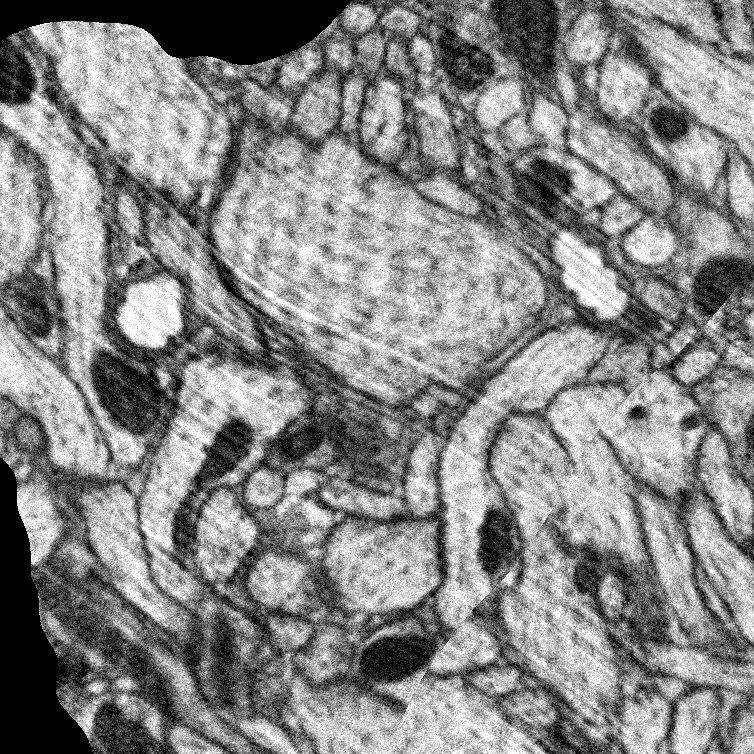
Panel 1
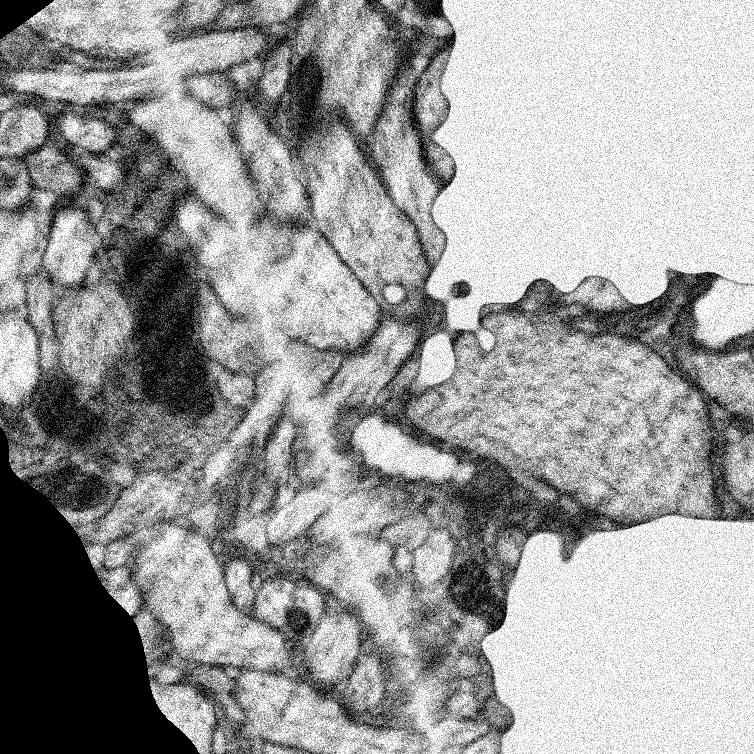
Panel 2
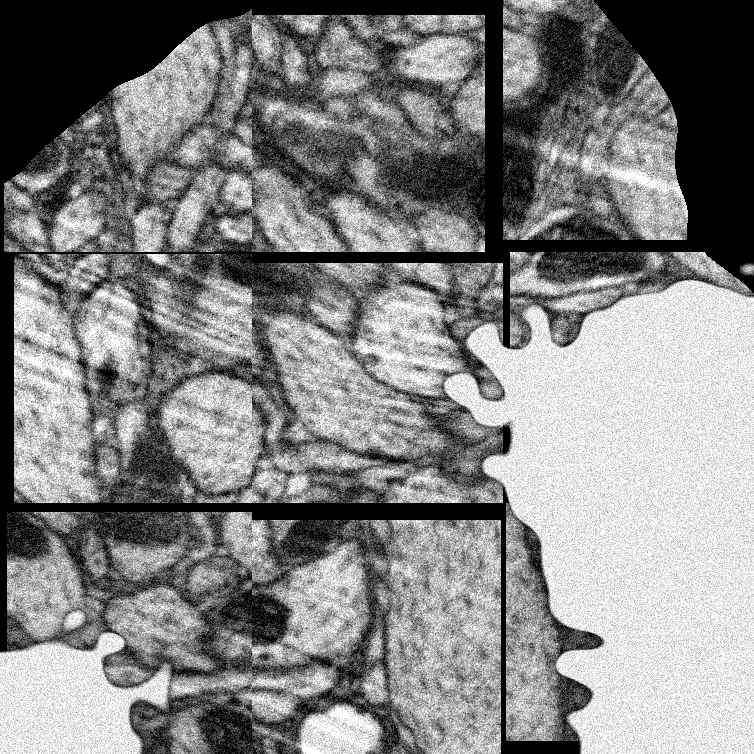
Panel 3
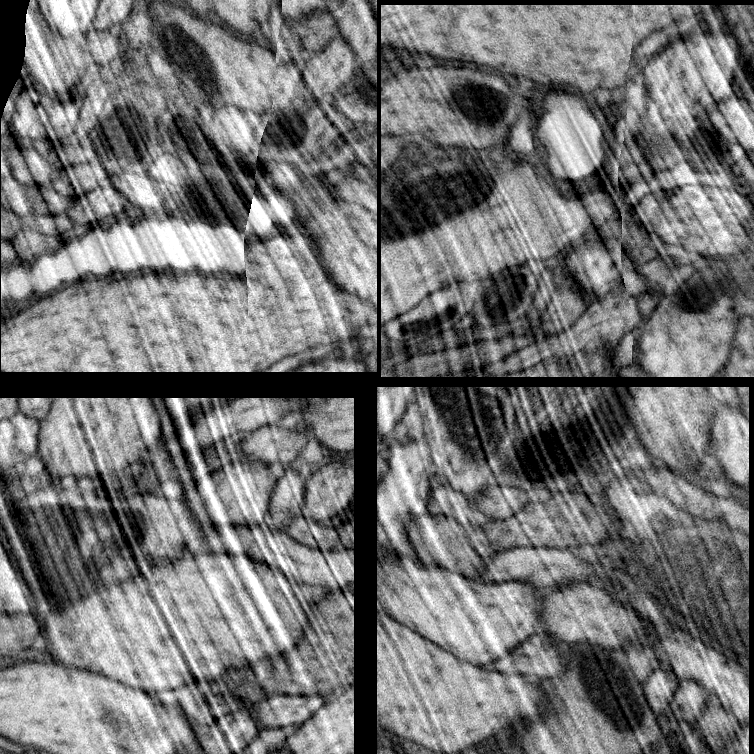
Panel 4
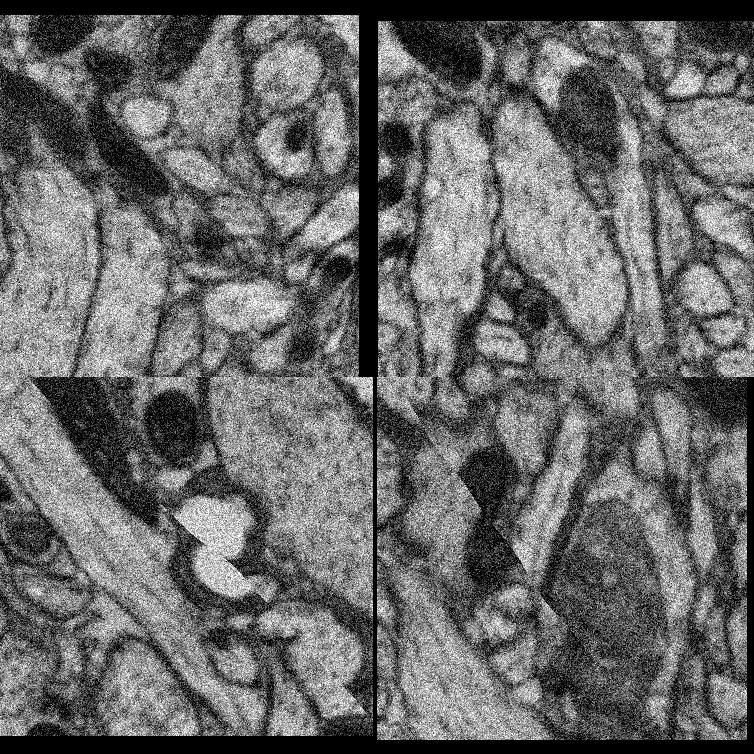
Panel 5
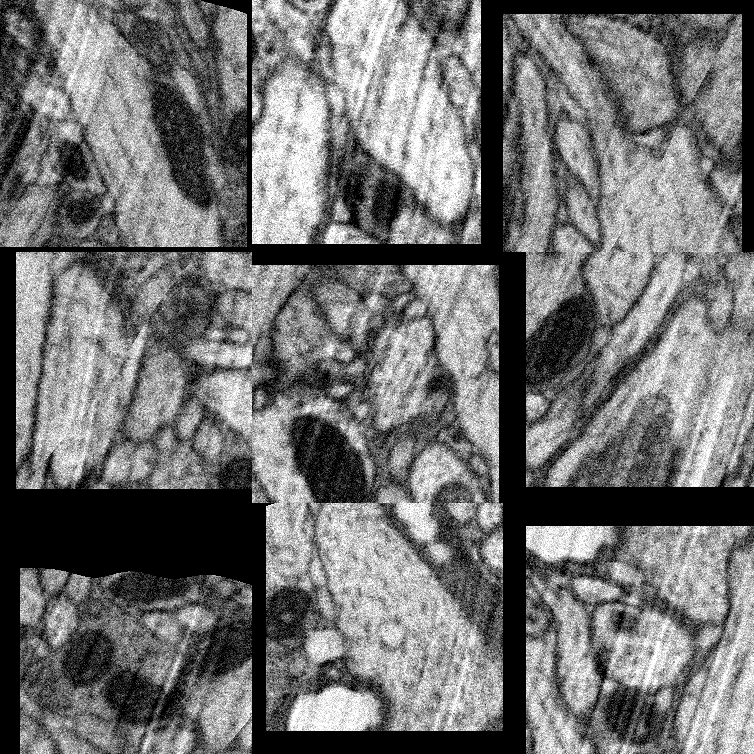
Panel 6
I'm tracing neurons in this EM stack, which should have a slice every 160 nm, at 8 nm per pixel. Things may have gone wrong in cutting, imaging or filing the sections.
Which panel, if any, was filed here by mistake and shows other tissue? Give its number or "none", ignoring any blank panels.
none

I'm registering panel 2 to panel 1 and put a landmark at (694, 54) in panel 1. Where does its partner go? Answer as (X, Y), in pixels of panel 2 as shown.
(276, 668)

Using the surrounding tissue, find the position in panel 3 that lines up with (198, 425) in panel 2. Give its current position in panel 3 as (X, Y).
(522, 193)

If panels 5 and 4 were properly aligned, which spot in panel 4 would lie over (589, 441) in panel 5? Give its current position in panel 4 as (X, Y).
(587, 547)

